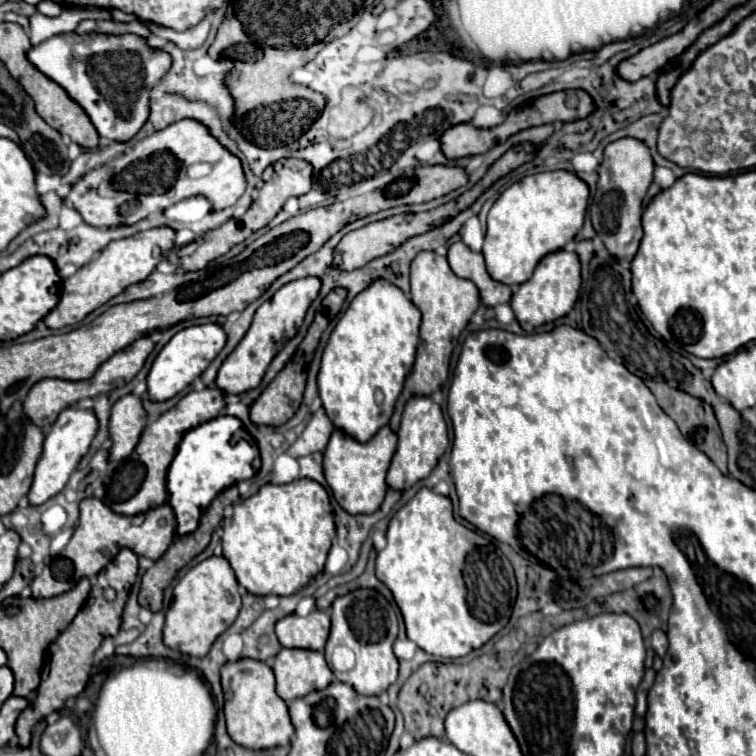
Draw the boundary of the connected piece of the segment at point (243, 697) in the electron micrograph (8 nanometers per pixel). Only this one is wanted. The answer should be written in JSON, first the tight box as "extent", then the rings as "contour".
{"extent":[221,659,293,749],"contour":[[[239,659],[221,667],[221,687],[225,695],[225,723],[229,737],[247,749],[273,749],[289,743],[293,735],[293,723],[285,701],[275,691],[275,675],[263,663],[255,659]]]}

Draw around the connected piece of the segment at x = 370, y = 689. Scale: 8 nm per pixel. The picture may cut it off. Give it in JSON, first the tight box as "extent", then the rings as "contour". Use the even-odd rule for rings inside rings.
{"extent":[325,589,397,695],"contour":[[[357,589],[353,593],[347,593],[339,599],[335,599],[333,607],[331,607],[331,635],[329,635],[329,641],[327,641],[327,647],[325,647],[325,657],[327,661],[331,659],[331,653],[337,645],[347,645],[355,657],[357,657],[357,663],[351,671],[345,671],[345,673],[335,673],[337,679],[341,683],[347,683],[351,685],[357,693],[363,693],[363,695],[381,695],[383,691],[387,691],[387,687],[391,683],[397,681],[397,657],[393,655],[393,641],[397,639],[397,611],[387,603],[387,599],[373,591],[373,589]]]}

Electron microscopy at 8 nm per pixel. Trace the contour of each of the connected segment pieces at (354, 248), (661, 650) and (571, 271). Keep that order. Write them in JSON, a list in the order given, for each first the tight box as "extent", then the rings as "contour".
[{"extent":[335,201,465,271],"contour":[[[453,201],[453,203],[447,203],[447,205],[441,205],[433,211],[427,211],[427,213],[415,213],[415,215],[395,215],[395,217],[389,217],[389,219],[383,219],[383,221],[375,221],[375,223],[369,223],[357,231],[351,231],[347,233],[341,243],[337,245],[335,249],[335,265],[343,271],[353,271],[353,269],[359,269],[363,265],[367,265],[369,261],[377,259],[377,257],[383,257],[387,253],[391,253],[391,249],[397,249],[399,245],[403,245],[403,241],[415,237],[415,235],[421,235],[421,233],[427,233],[429,229],[433,227],[439,227],[443,223],[447,223],[449,219],[453,219],[455,215],[459,215],[461,211],[465,209],[465,203],[463,201]]]},{"extent":[651,631,667,657],"contour":[[[655,631],[651,637],[651,647],[659,657],[663,657],[667,653],[667,635],[663,631]]]},{"extent":[511,249,581,333],"contour":[[[561,249],[561,251],[555,251],[547,257],[543,257],[539,261],[533,277],[529,281],[525,281],[523,285],[519,285],[513,293],[511,307],[515,311],[519,325],[525,331],[531,329],[531,333],[533,333],[537,327],[565,317],[573,309],[573,305],[579,297],[579,287],[581,287],[581,263],[575,253]]]}]

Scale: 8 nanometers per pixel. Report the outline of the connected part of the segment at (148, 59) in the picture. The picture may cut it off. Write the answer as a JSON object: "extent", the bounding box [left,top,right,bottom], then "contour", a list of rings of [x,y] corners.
{"extent":[27,33,171,143],"contour":[[[63,33],[63,35],[55,35],[49,41],[33,47],[27,53],[27,57],[41,73],[45,73],[49,79],[59,83],[69,93],[69,97],[75,99],[85,109],[85,113],[89,115],[91,123],[95,125],[99,137],[111,139],[111,141],[121,141],[121,143],[133,139],[149,119],[149,97],[141,97],[141,89],[143,87],[151,89],[171,67],[169,53],[147,47],[145,39],[141,39],[137,35],[115,37],[115,35],[89,33],[89,35],[81,37],[75,33]]]}

